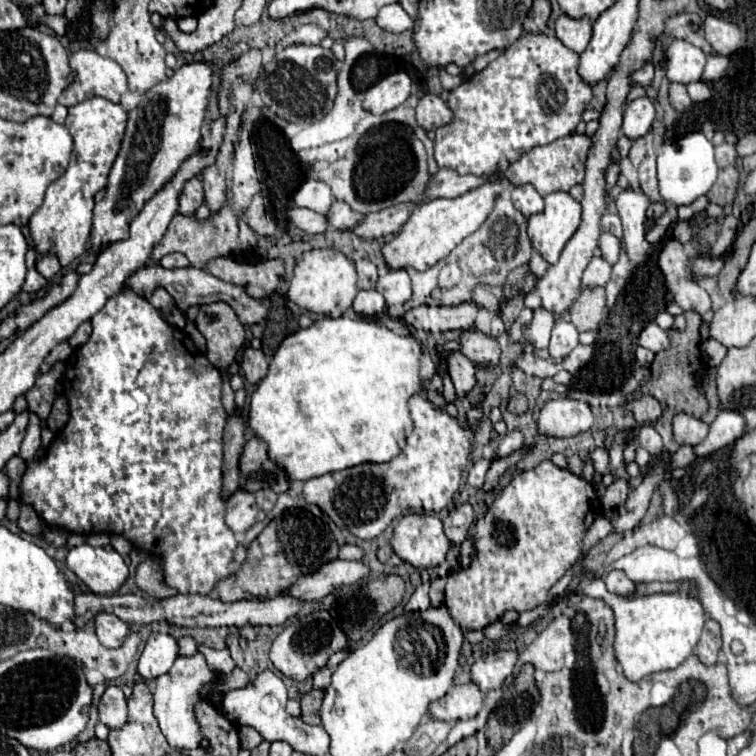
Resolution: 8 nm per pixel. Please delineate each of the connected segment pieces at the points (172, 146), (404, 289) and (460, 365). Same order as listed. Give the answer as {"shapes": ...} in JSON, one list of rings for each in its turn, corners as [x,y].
{"shapes":[[[[212,62],[184,64],[172,78],[148,90],[140,104],[128,112],[126,136],[110,170],[106,196],[94,208],[94,224],[88,240],[90,248],[124,240],[128,236],[130,222],[142,206],[176,174],[180,162],[188,158],[190,152],[196,152],[216,70],[218,66]]],[[[388,270],[378,278],[376,290],[384,296],[386,306],[404,304],[410,298],[410,278],[406,270]]],[[[452,352],[448,358],[448,370],[450,370],[450,378],[456,388],[456,396],[466,398],[472,392],[472,388],[476,386],[472,362],[466,356],[462,356],[460,352]]]]}

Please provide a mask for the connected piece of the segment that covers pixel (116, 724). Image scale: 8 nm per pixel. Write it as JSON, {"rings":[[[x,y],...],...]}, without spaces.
{"rings":[[[116,686],[106,688],[104,696],[100,698],[98,714],[100,714],[100,722],[112,730],[124,726],[124,722],[126,722],[126,698],[124,698],[120,688],[116,688]]]}

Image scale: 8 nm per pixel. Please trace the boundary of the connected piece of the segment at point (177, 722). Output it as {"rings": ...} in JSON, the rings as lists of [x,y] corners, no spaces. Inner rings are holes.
{"rings":[[[196,652],[194,656],[178,656],[170,672],[156,678],[152,684],[154,692],[154,714],[160,722],[160,730],[166,736],[168,744],[178,750],[186,748],[210,748],[208,738],[204,738],[198,718],[196,718],[196,702],[202,700],[202,688],[206,684],[212,684],[218,680],[218,674],[210,670],[206,658],[202,652]]]}

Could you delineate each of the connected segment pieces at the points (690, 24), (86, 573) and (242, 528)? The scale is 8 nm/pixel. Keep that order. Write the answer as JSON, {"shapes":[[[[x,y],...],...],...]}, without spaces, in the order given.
{"shapes":[[[[680,12],[680,14],[674,14],[672,18],[668,18],[664,24],[664,38],[668,38],[668,40],[682,38],[682,40],[702,48],[706,54],[712,54],[712,48],[704,38],[702,18],[698,14]]],[[[90,544],[76,546],[66,558],[68,570],[72,570],[94,594],[114,594],[128,578],[128,566],[116,550],[94,548]]],[[[236,490],[236,494],[228,498],[226,524],[230,526],[232,532],[244,534],[256,522],[258,512],[260,512],[260,506],[256,504],[254,494],[248,490]]]]}

